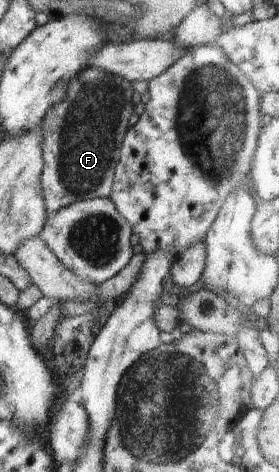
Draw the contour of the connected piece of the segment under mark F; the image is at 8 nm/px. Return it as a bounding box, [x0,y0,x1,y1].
[40,66,133,217]

